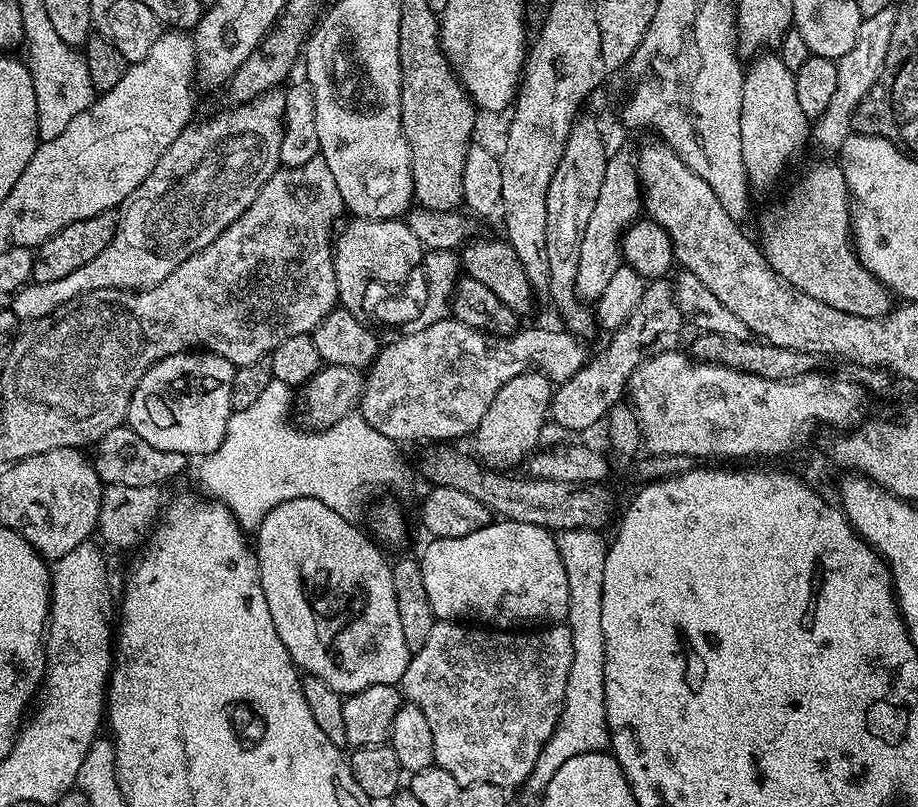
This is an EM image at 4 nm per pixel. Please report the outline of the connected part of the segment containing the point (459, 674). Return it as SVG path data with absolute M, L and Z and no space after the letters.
M442 620L436 623L434 630L430 630L430 638L426 638L426 646L422 646L422 650L411 653L408 665L406 666L406 674L402 677L399 687L402 689L402 696L405 701L414 706L418 706L418 710L422 710L422 714L426 714L426 722L430 726L430 734L434 734L434 758L436 765L442 770L450 770L450 775L454 777L454 782L458 782L463 789L474 786L475 784L489 784L490 786L498 786L505 790L511 788L519 789L524 781L528 779L529 774L534 770L534 762L538 762L538 754L542 754L542 746L546 746L546 742L554 734L554 730L558 726L558 718L562 714L562 706L566 698L566 678L570 678L570 662L574 662L574 643L571 638L571 631L568 629L567 623L561 622L551 626L541 627L539 630L489 630L484 626L476 626L480 628L467 628L467 623L453 622L451 620Z

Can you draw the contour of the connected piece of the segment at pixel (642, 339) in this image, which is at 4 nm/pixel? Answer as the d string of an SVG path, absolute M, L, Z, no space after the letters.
M667 279L651 281L642 294L642 302L634 306L634 314L626 318L622 327L611 333L612 341L604 348L597 360L589 359L564 384L552 394L551 423L568 432L584 432L607 417L609 410L622 400L628 380L643 360L663 352L679 349L680 335L686 329L684 315L678 310L672 284Z

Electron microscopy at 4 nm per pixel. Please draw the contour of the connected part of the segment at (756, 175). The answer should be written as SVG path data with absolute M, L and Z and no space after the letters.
M764 54L749 63L745 71L742 101L742 162L753 189L768 188L784 172L784 167L810 140L810 121L798 102L796 74L782 66L779 55Z

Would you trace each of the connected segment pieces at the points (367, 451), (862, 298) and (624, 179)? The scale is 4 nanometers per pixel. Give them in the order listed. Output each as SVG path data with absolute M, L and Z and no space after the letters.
M273 378L268 382L249 402L248 408L237 407L233 411L226 426L226 434L222 438L222 446L218 446L218 450L199 461L200 480L208 489L207 495L228 507L241 528L259 529L262 518L266 518L266 514L270 514L274 506L290 502L290 498L318 498L318 502L326 502L326 506L330 506L330 510L337 514L342 514L342 518L360 522L366 516L368 499L375 494L376 488L382 484L403 482L404 472L396 468L400 464L400 456L396 453L397 441L386 438L386 434L378 434L378 430L374 430L374 426L370 426L364 416L350 414L334 422L334 426L329 428L299 432L288 425L293 389Z
M839 163L816 164L804 176L800 193L788 206L772 212L764 220L764 256L790 282L810 298L858 314L862 318L884 316L893 307L894 300L887 288L856 257L852 239L853 205L848 195L848 183Z
M624 152L609 155L602 190L598 190L598 202L594 202L594 214L590 214L578 258L576 294L581 301L595 302L602 290L606 290L610 278L614 278L614 270L622 267L622 237L636 223L641 212L642 185L633 157L631 160Z

